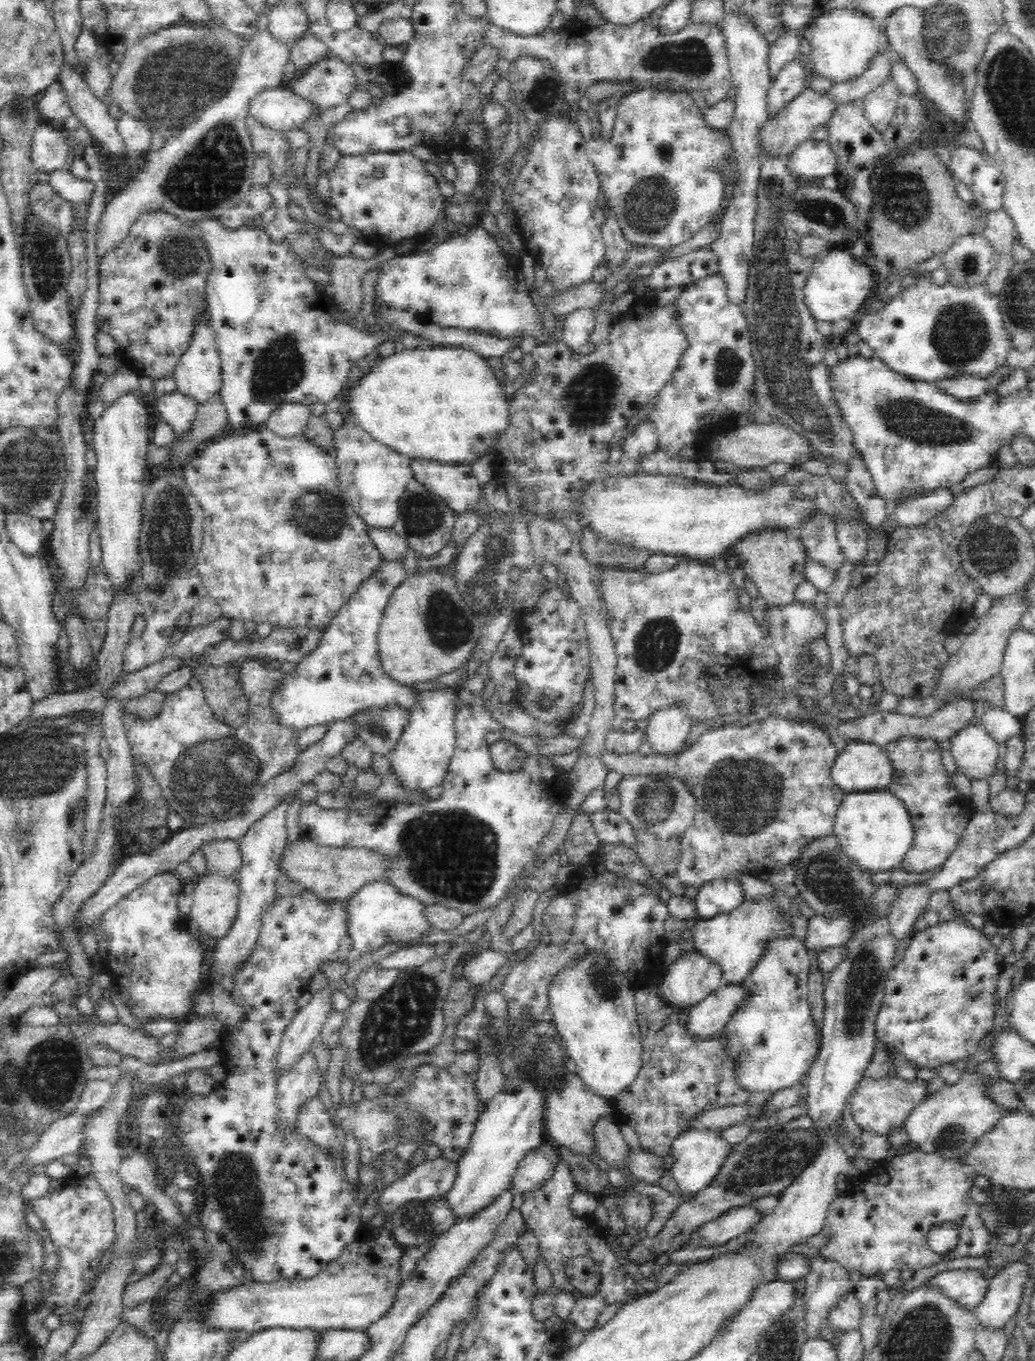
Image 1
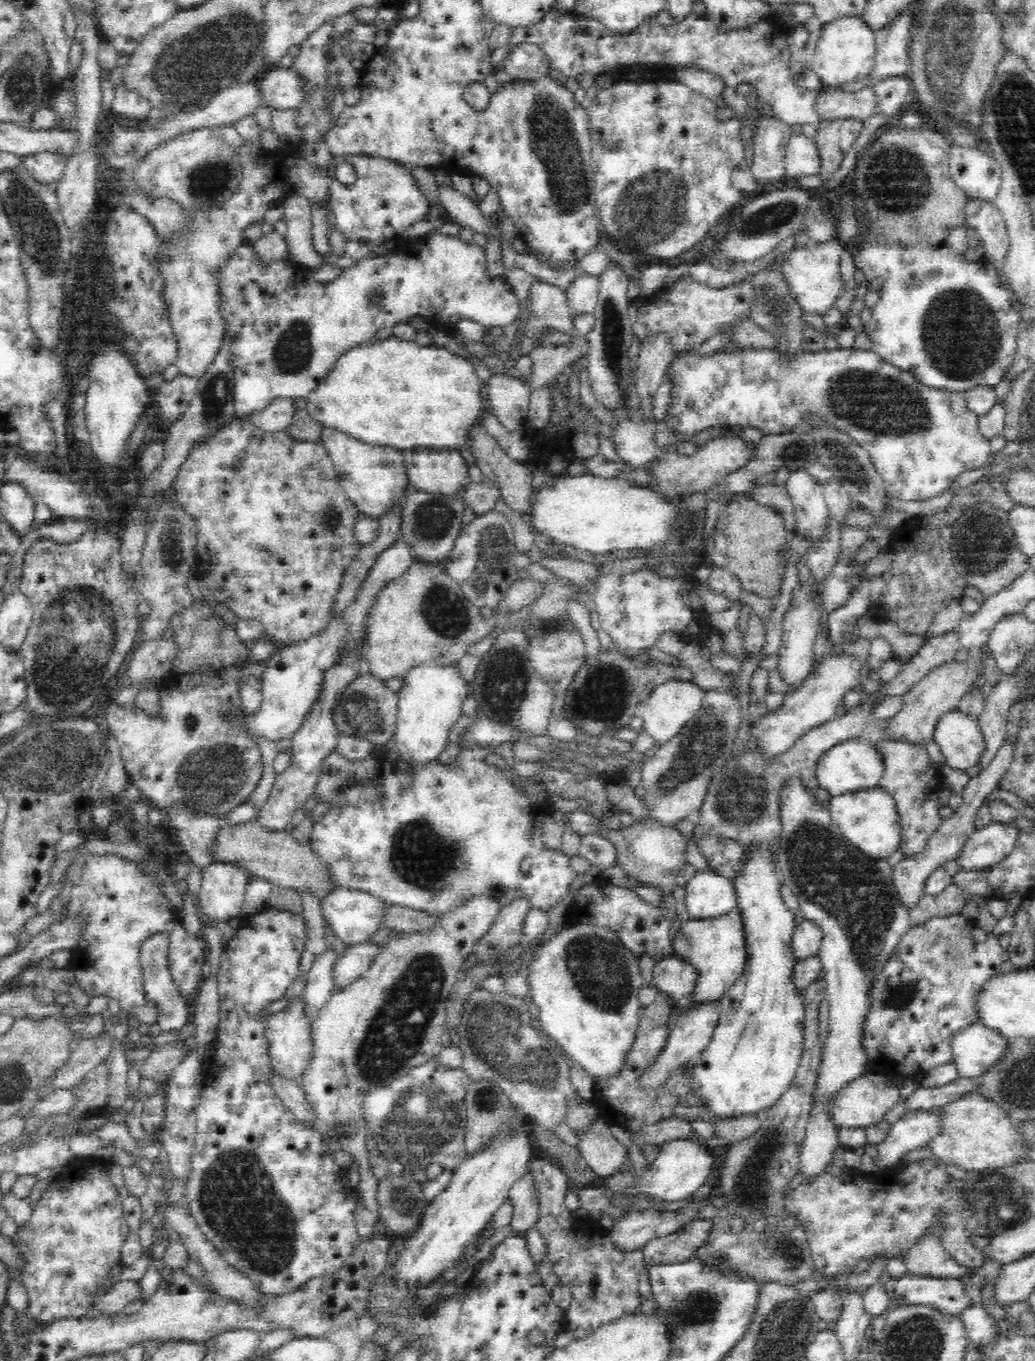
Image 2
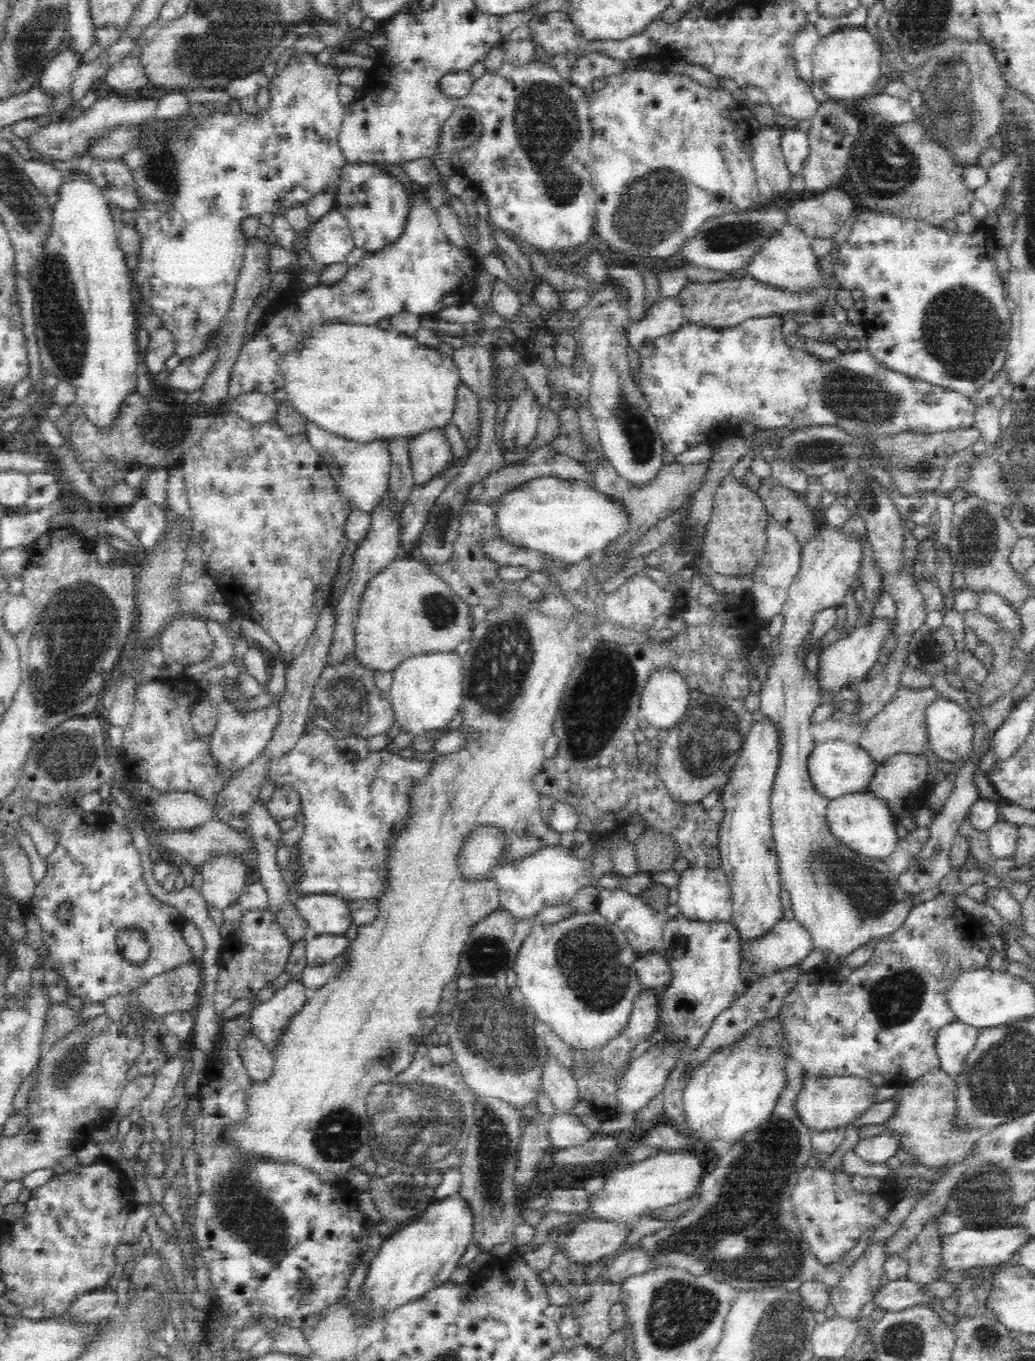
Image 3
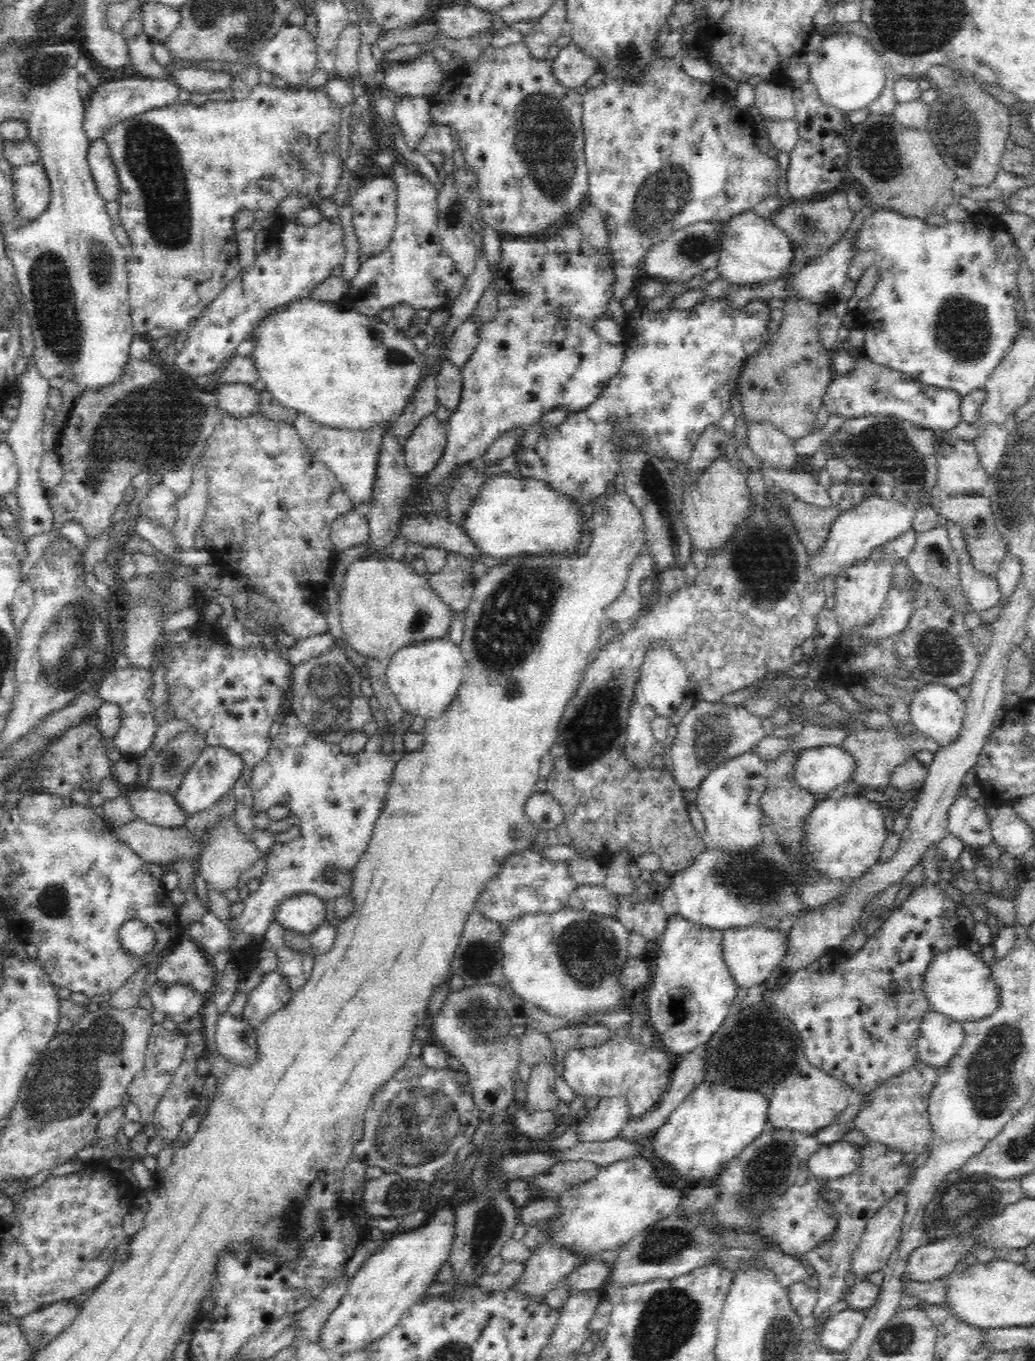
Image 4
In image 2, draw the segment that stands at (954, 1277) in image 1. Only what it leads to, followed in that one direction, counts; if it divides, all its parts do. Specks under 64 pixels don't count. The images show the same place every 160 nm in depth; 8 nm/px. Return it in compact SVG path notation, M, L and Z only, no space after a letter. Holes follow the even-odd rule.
M908 1272L896 1279L894 1300L898 1307L928 1305L951 1315L971 1303L958 1279L931 1279Z

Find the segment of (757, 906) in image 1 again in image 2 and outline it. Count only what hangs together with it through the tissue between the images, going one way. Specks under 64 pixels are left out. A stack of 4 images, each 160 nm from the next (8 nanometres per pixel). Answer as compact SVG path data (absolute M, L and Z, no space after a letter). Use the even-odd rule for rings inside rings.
M736 909L724 916L708 920L689 919L680 922L678 930L669 938L669 947L672 956L688 963L694 971L694 984L688 994L671 998L672 1014L688 1016L690 1012L710 1006L720 1000L725 992L737 983L737 978L742 974L745 960L745 941L740 924L740 916Z

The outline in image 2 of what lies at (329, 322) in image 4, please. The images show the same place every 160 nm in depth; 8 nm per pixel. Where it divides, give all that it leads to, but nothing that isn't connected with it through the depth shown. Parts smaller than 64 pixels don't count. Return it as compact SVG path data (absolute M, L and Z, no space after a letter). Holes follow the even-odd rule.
M394 334L384 336L384 338L366 338L360 342L354 342L350 346L346 346L342 352L336 354L334 362L330 364L330 368L326 370L326 374L316 376L313 388L304 396L304 409L312 416L312 419L318 422L321 427L330 428L334 431L342 432L365 444L388 444L402 450L404 448L413 447L456 447L461 448L466 446L466 430L471 421L480 412L480 407L483 403L483 395L481 395L478 379L473 370L474 360L468 360L459 355L453 354L450 350L444 347L434 345L419 345L414 339L406 340L396 337Z

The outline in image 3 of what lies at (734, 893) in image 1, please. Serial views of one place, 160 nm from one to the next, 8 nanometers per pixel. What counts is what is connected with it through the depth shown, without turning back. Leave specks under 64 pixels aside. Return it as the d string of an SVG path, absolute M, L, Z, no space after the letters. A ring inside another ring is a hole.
M689 867L679 872L676 888L680 914L699 923L727 923L734 920L734 898L728 876L720 867Z

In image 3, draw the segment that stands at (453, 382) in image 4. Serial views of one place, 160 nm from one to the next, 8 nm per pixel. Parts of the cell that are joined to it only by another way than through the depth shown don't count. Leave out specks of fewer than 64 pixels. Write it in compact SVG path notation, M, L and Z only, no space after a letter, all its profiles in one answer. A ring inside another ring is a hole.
M461 379L455 386L451 421L466 433L477 426L477 394Z

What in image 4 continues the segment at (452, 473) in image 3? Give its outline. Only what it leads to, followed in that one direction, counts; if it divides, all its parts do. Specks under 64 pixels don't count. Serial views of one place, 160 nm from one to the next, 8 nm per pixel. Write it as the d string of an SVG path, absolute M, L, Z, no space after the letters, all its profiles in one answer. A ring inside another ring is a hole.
M570 216L562 218L557 224L548 227L545 231L538 234L528 233L514 233L503 235L500 238L500 248L498 248L498 260L492 264L492 280L490 280L490 294L494 294L496 298L496 310L494 310L494 318L490 320L484 320L484 322L474 323L474 348L470 352L470 356L464 360L464 364L461 364L460 376L461 376L461 394L460 401L457 408L452 411L448 422L445 423L446 433L446 445L443 450L443 456L437 462L437 465L423 478L423 485L421 486L421 497L429 496L430 491L442 479L448 477L448 470L452 469L455 465L463 464L465 461L472 461L473 459L482 457L484 452L488 449L488 446L492 445L497 438L500 438L502 434L506 432L512 432L514 430L528 428L531 425L536 424L545 413L548 413L551 409L557 406L567 407L569 411L578 411L586 407L590 402L593 402L598 394L605 388L606 384L613 378L614 375L618 375L618 371L624 362L626 351L622 344L612 344L608 342L602 334L598 334L596 330L596 322L598 320L604 320L609 317L608 304L612 300L616 273L614 256L612 256L609 250L608 244L602 244L602 246L595 246L591 244L582 229L573 222Z

